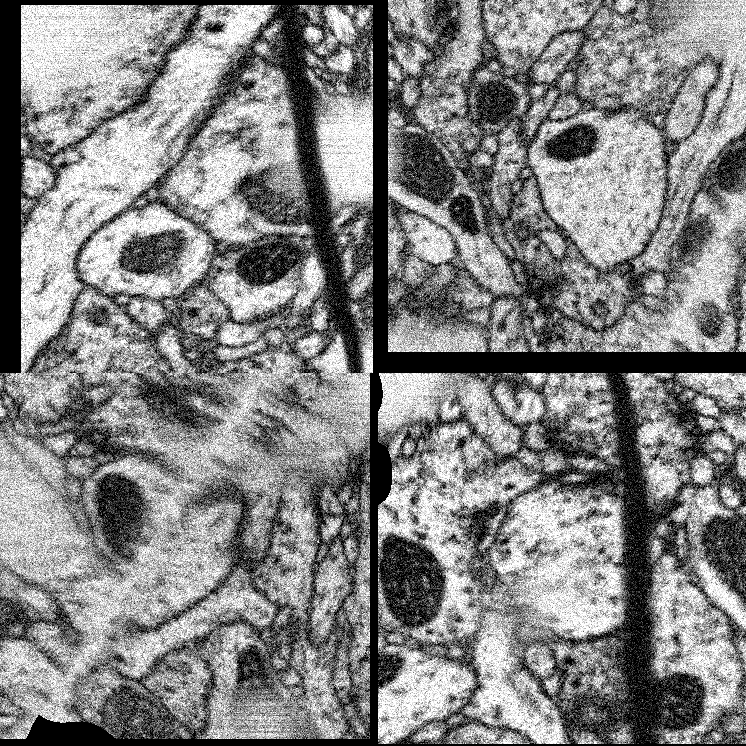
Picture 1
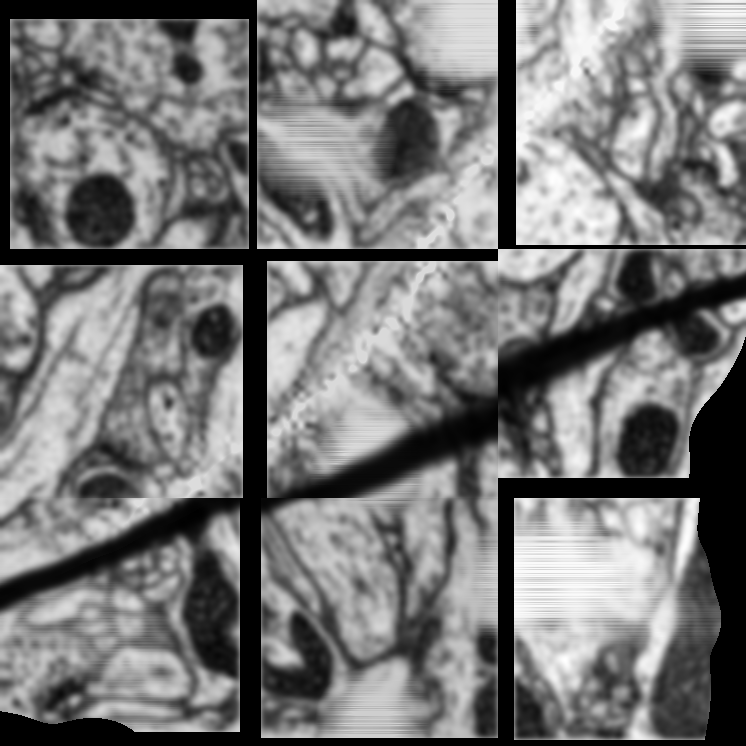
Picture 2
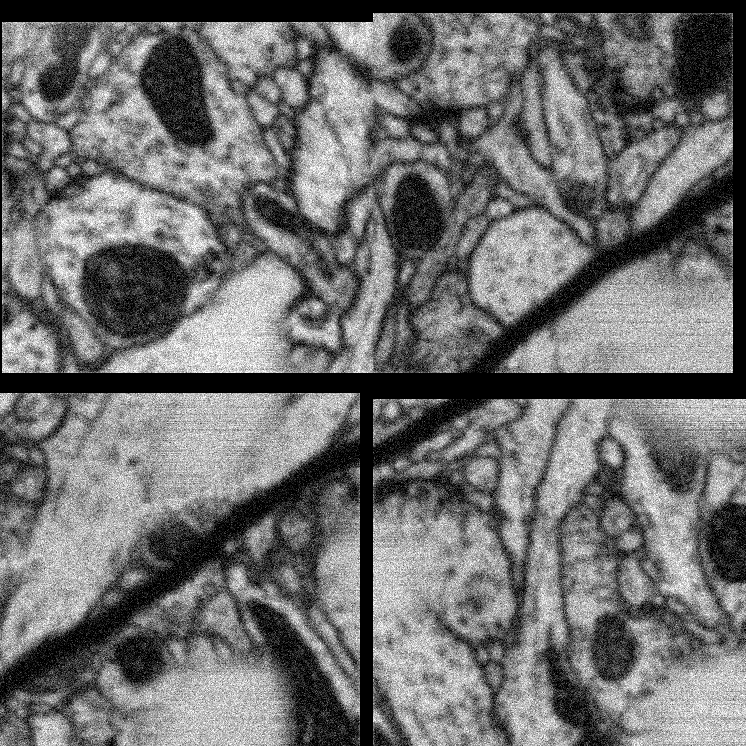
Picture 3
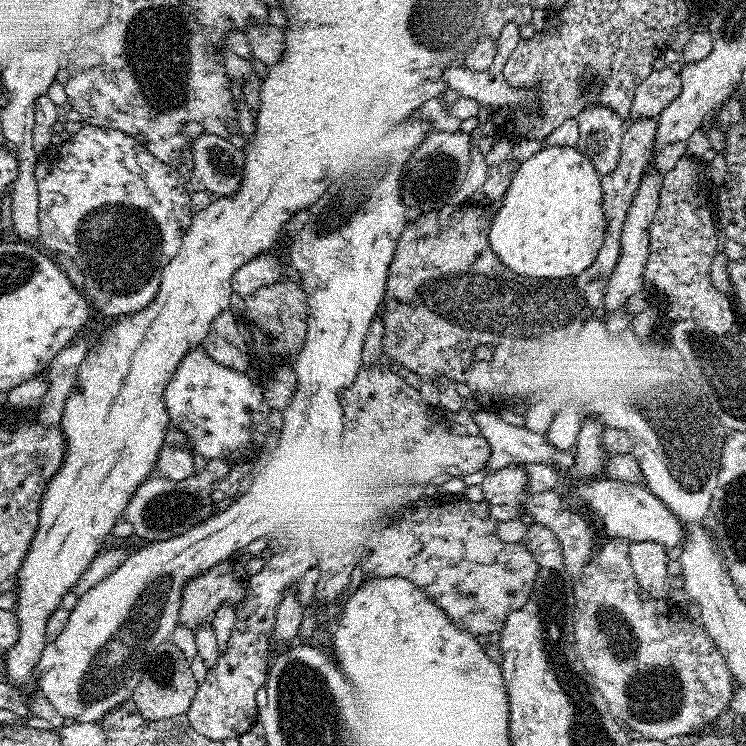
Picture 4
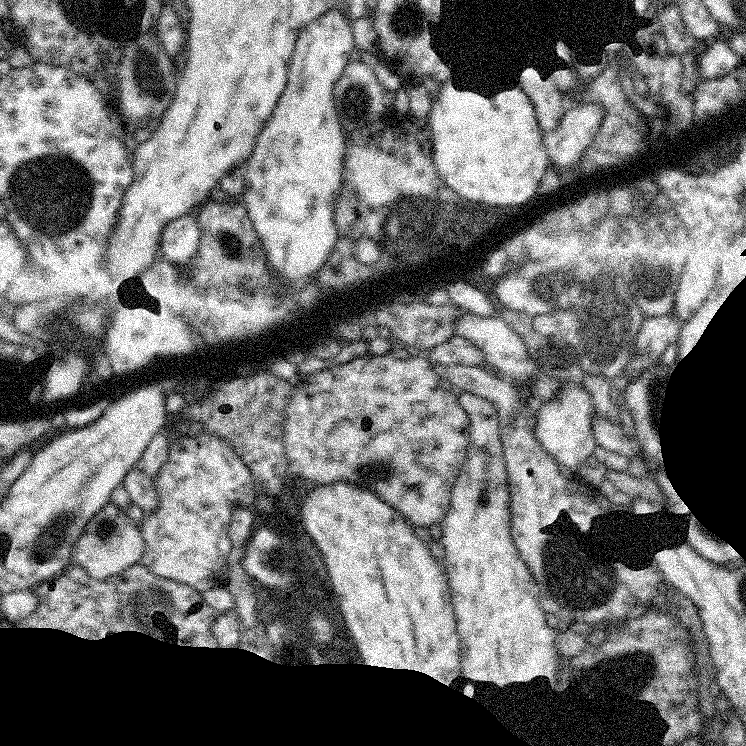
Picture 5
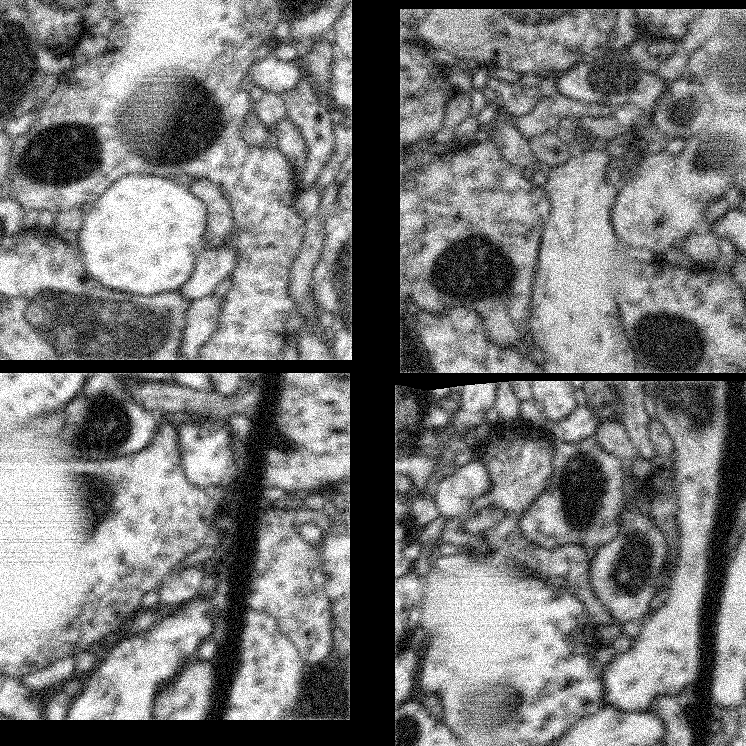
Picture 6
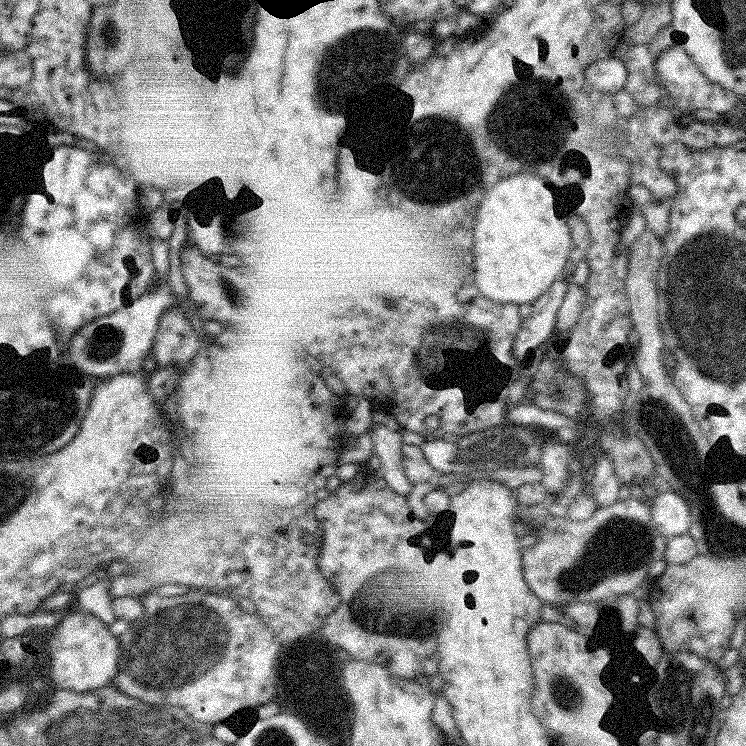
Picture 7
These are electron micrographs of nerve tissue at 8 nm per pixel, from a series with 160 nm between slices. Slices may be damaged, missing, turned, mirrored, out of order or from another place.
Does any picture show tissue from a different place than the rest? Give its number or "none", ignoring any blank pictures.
none

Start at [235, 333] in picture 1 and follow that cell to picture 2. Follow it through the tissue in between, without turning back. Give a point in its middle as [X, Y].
[64, 609]

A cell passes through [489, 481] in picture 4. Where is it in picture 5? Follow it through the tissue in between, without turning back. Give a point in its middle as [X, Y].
[458, 351]

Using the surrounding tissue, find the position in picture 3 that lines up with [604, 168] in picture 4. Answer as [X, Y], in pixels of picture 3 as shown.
[591, 226]

